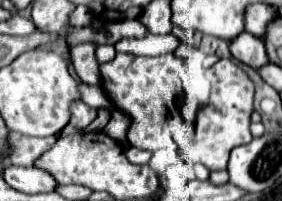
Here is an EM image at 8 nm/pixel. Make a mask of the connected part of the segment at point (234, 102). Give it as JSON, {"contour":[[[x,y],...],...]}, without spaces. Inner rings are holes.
{"contour":[[[220,59],[208,69],[206,75],[212,81],[212,93],[208,105],[200,109],[196,119],[196,135],[200,139],[200,163],[206,165],[210,171],[220,171],[226,169],[228,155],[234,147],[250,143],[254,139],[250,133],[250,115],[254,111],[254,83],[230,59]]]}

